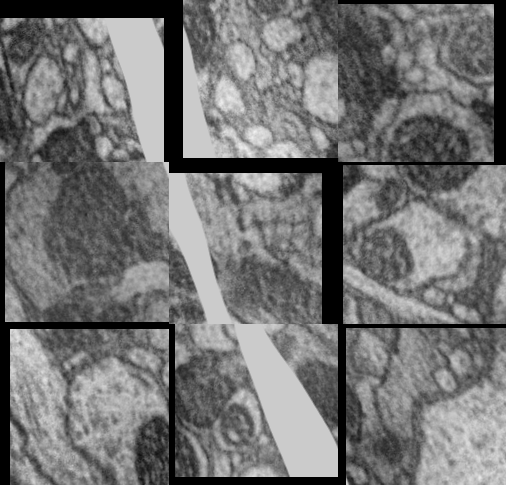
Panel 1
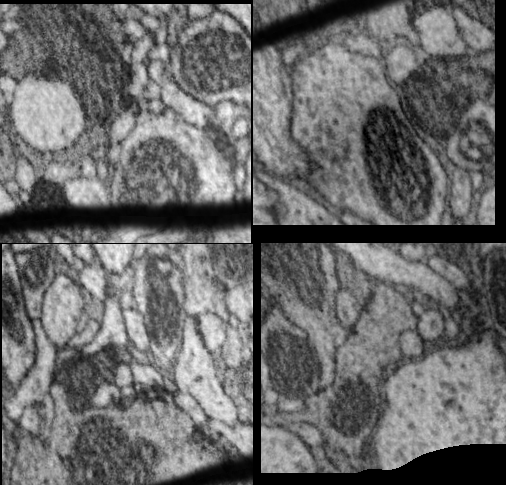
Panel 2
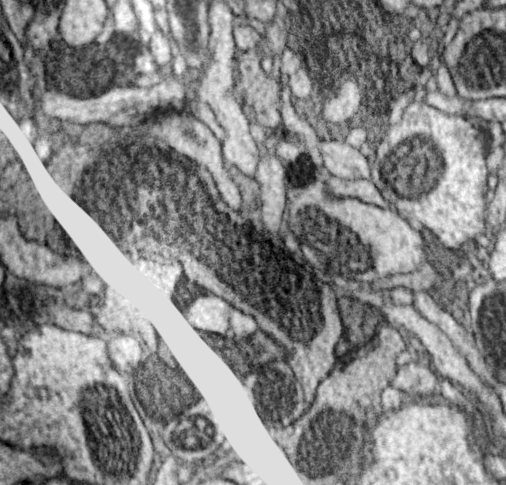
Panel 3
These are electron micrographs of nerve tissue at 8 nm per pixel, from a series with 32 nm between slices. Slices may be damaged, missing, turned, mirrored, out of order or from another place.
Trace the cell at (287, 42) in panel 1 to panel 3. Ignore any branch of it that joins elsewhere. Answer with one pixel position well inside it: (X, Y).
(260, 10)

